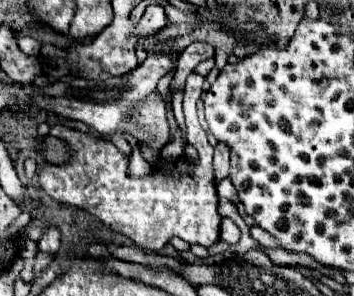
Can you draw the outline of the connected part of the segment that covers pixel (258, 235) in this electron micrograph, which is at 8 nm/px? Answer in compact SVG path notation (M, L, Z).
M252 225L250 227L250 237L262 245L262 247L270 247L270 249L278 249L278 241L270 235L270 233L266 233L262 228Z

